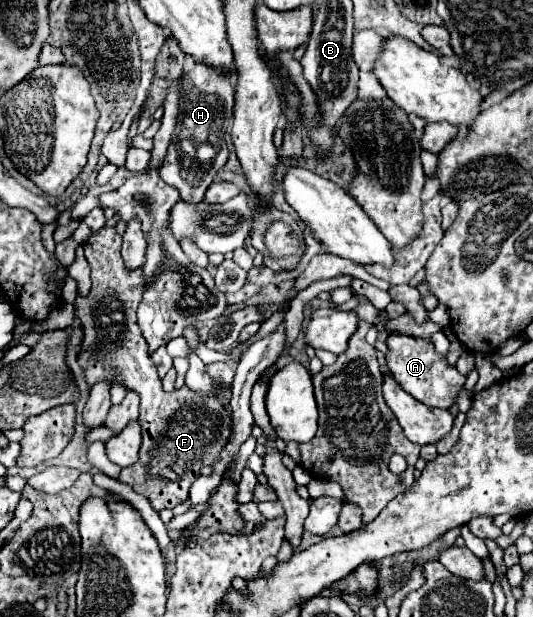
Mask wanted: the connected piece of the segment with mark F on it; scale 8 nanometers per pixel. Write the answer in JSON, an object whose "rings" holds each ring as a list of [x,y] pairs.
{"rings":[[[101,229],[83,247],[85,247],[85,259],[91,267],[91,291],[89,295],[77,295],[75,299],[75,317],[83,325],[83,345],[81,345],[77,361],[85,369],[85,381],[89,387],[99,381],[105,381],[111,385],[121,383],[127,391],[135,391],[139,395],[141,399],[139,425],[141,425],[141,435],[143,435],[141,457],[135,465],[121,471],[119,481],[143,493],[151,501],[155,511],[173,509],[175,505],[187,499],[187,491],[191,483],[201,475],[201,467],[213,465],[215,459],[219,459],[219,451],[223,451],[223,443],[227,443],[227,435],[231,435],[227,409],[221,405],[217,397],[203,399],[185,385],[171,393],[163,391],[159,373],[155,371],[155,363],[151,363],[151,355],[147,353],[147,341],[143,339],[143,333],[139,331],[137,315],[135,315],[143,299],[143,271],[141,269],[127,271],[123,267],[121,237],[115,233],[115,229]]]}

